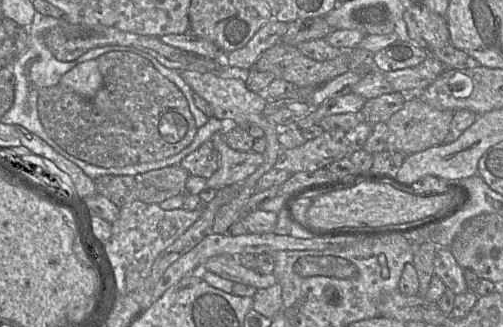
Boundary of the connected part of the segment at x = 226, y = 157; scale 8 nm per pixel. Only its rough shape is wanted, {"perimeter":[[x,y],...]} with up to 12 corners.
{"perimeter":[[225,133],[211,141],[221,165],[207,179],[215,190],[245,181],[264,162],[264,155],[229,147]]}

